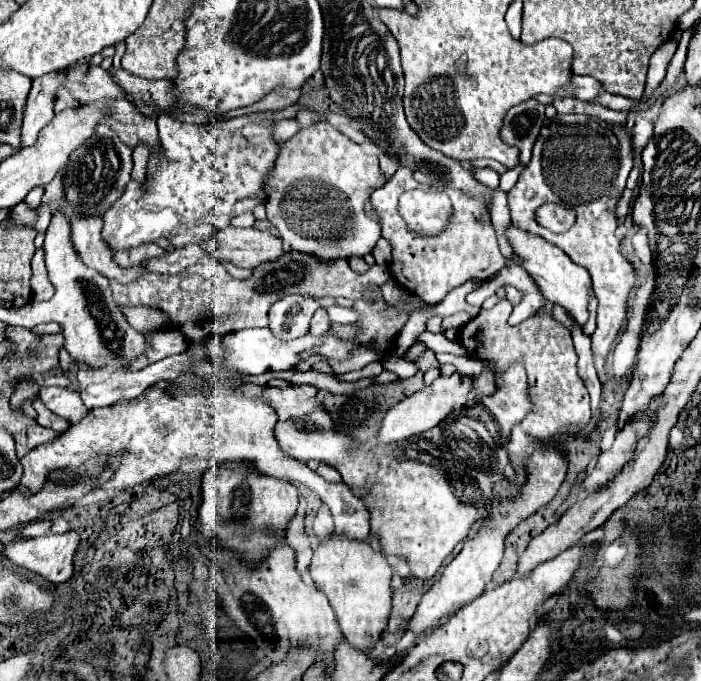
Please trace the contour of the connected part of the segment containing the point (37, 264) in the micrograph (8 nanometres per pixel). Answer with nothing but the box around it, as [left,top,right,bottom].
[31,249,55,301]

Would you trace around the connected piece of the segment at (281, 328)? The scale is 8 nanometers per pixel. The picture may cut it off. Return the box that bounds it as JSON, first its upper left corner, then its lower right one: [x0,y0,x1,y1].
[269,295,321,341]

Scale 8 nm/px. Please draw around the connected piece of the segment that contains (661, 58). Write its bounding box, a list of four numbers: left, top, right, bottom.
[643,41,677,101]

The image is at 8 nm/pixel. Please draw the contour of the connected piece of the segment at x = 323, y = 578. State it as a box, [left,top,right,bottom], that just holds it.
[309,535,391,649]

